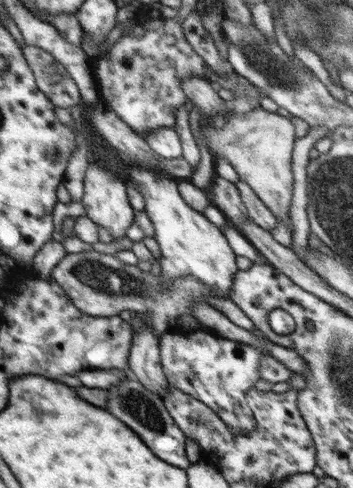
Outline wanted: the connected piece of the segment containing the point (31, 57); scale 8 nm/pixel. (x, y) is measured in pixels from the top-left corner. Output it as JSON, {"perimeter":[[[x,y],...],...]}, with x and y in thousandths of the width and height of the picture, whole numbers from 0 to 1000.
{"perimeter":[[[79,92],[71,94],[71,115],[91,135],[96,156],[105,156],[108,174],[142,207],[184,223],[229,215],[224,182],[159,119],[116,98]]]}

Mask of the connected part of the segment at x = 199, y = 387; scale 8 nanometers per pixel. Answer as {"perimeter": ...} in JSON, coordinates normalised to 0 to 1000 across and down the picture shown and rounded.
{"perimeter":[[[493,666],[459,684],[456,746],[476,766],[479,787],[592,830],[606,844],[618,846],[618,852],[629,855],[629,861],[640,863],[640,869],[674,885],[711,887],[725,877],[725,859],[694,811],[737,777],[734,742],[748,727],[759,725],[745,713],[629,695],[601,678],[518,680],[510,670]]]}

